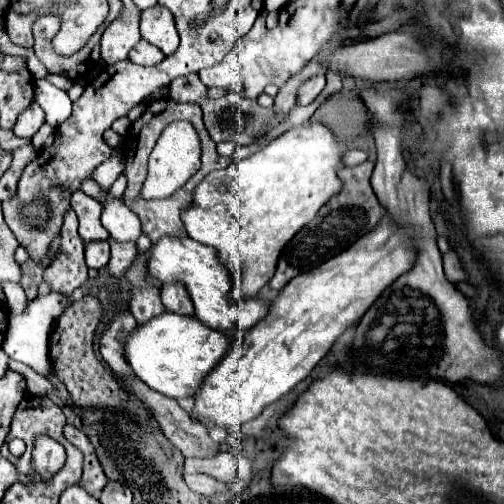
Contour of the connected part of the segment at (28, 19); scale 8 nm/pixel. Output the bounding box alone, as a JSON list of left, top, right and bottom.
[5,8,35,46]

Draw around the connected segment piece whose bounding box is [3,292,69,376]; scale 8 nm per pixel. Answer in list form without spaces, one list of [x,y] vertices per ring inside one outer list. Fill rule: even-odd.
[[[51,292],[43,298],[29,300],[25,314],[9,318],[9,328],[5,332],[5,342],[3,342],[3,350],[9,354],[9,358],[27,364],[29,368],[33,368],[41,376],[49,376],[49,370],[51,370],[51,364],[49,364],[49,332],[51,332],[53,322],[61,316],[63,308],[67,308],[67,304],[69,304],[69,300],[63,294]]]

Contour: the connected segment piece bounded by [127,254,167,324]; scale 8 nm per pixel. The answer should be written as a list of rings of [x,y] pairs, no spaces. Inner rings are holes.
[[[137,254],[137,260],[127,270],[127,278],[133,284],[133,294],[131,294],[129,310],[135,316],[137,324],[145,324],[153,316],[167,312],[167,310],[163,310],[163,302],[159,300],[159,292],[161,290],[159,288],[153,288],[145,280],[145,264],[143,264],[141,254]]]

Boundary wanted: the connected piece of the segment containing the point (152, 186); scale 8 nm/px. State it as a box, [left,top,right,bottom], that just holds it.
[141,120,201,200]

